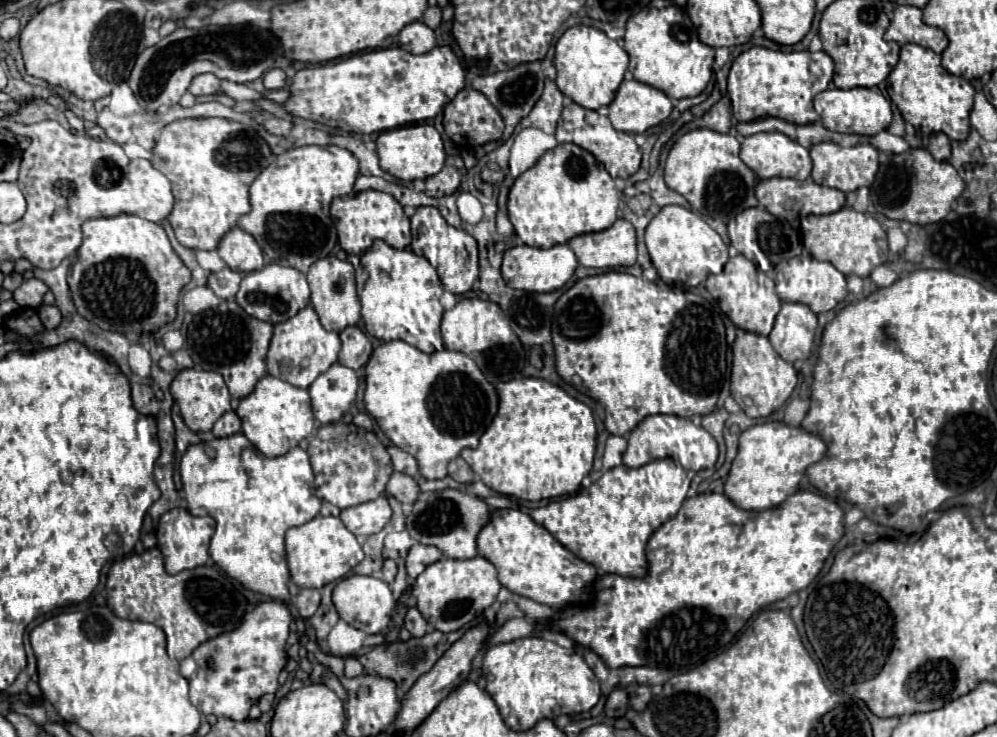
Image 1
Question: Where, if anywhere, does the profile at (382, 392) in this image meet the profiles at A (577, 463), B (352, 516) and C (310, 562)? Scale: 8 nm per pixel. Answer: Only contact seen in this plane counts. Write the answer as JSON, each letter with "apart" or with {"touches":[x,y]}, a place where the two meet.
{"A":{"touches":[488,426]},"B":"apart","C":"apart"}

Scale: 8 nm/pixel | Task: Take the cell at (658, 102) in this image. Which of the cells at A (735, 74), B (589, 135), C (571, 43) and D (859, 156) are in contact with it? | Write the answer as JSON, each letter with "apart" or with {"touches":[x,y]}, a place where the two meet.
{"A":"apart","B":{"touches":[617,129]},"C":{"touches":[616,91]},"D":"apart"}

